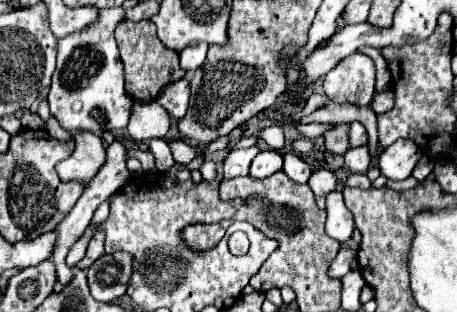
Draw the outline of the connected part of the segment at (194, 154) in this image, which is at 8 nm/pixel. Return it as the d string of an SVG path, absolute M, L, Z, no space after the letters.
M168 140L168 146L174 148L174 160L176 160L178 164L188 164L188 162L192 162L194 158L198 158L198 154L204 156L204 152L192 148L192 146L186 144L184 140Z

